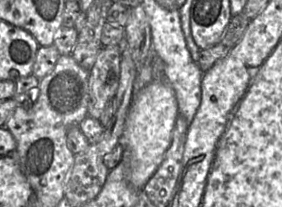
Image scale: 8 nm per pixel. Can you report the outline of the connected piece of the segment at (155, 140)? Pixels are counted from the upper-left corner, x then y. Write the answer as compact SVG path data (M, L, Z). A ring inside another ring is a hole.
M154 78L133 99L120 143L128 153L129 182L141 191L162 163L172 141L179 115L178 102L172 86L164 79Z

